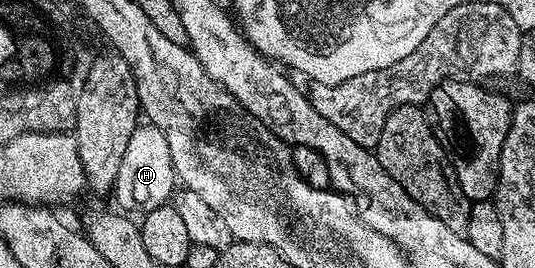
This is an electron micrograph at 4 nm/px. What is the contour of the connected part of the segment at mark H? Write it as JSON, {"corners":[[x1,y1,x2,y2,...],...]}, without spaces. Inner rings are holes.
{"corners":[[150,125,136,127,133,137,129,137,129,145,125,148,125,158,121,161,121,169,117,169,117,181,113,188,113,196,115,195,116,201,120,203,118,206,127,213,152,211,164,206,170,200,167,198,170,197,174,187,177,187,177,180,173,169,173,157,169,157,169,141,165,141,165,133,161,133,161,129]]}

